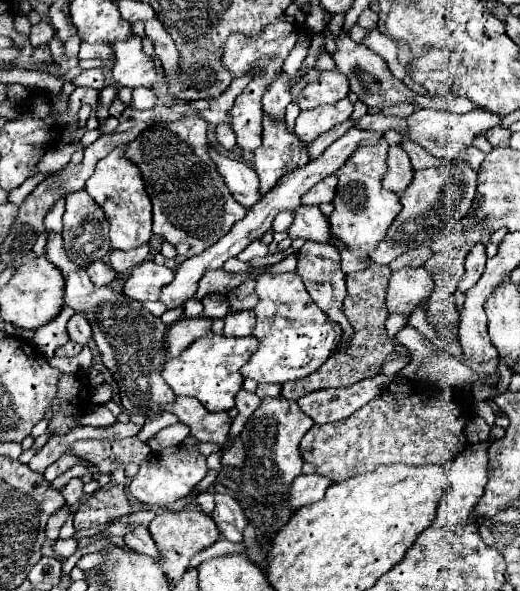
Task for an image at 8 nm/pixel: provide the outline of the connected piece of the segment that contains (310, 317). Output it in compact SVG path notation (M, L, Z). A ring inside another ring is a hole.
M295 273L281 275L261 275L257 279L255 291L259 295L259 305L253 309L257 315L257 325L253 335L261 341L257 353L241 369L243 377L251 377L257 383L287 383L293 379L303 379L319 369L339 347L341 325L331 321L315 303L309 299L305 285Z

